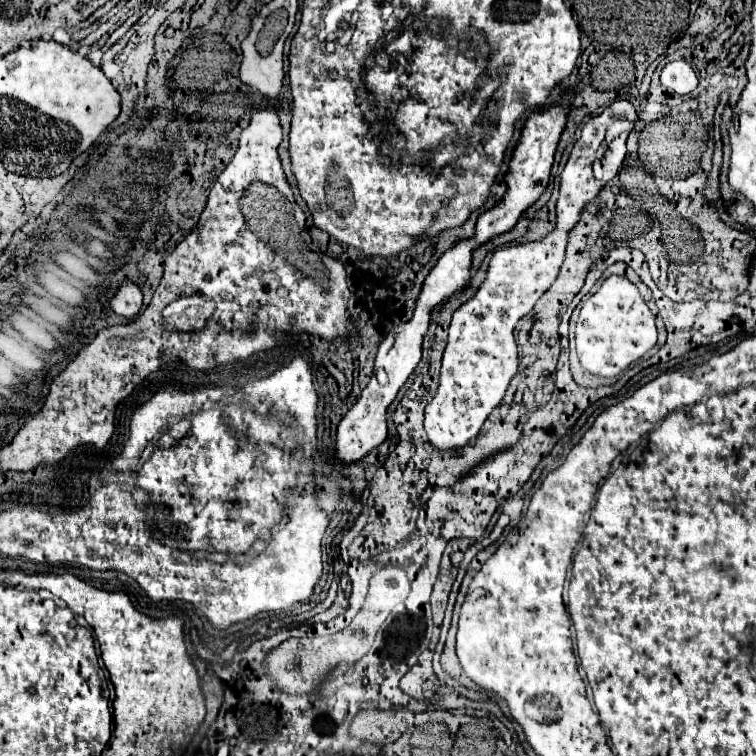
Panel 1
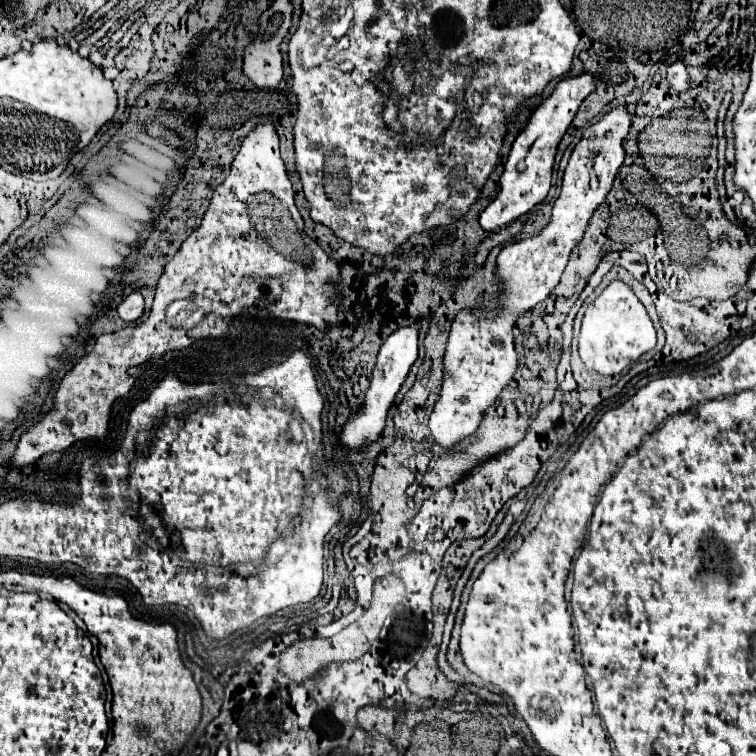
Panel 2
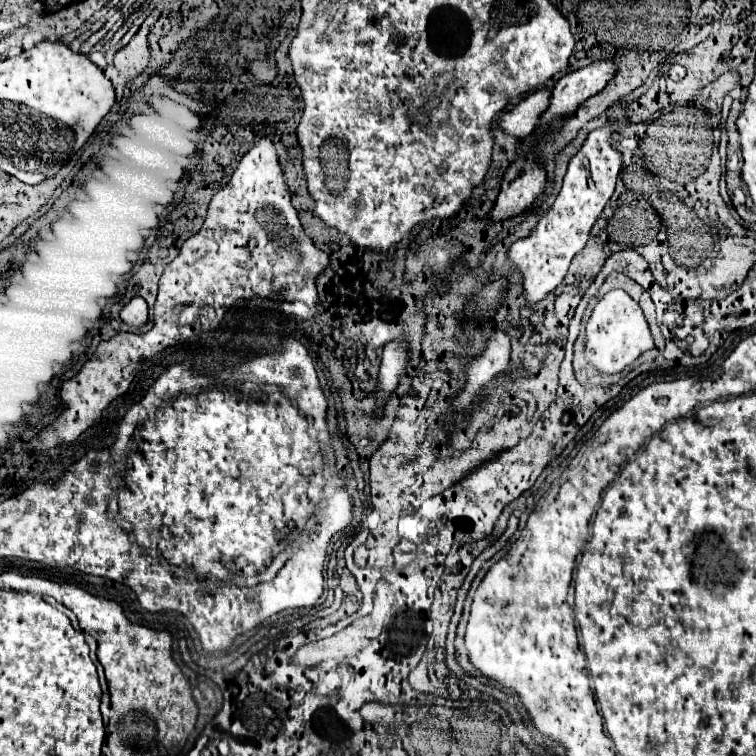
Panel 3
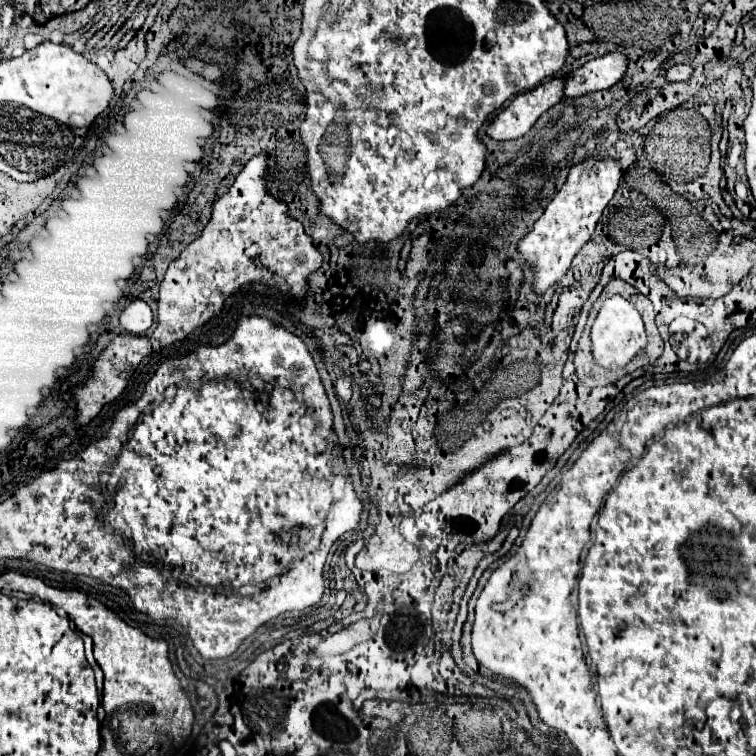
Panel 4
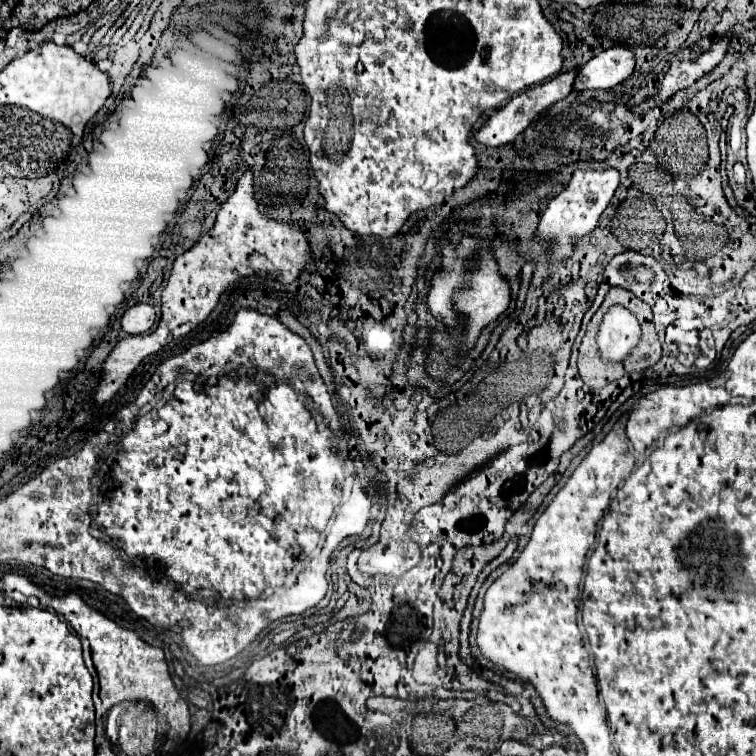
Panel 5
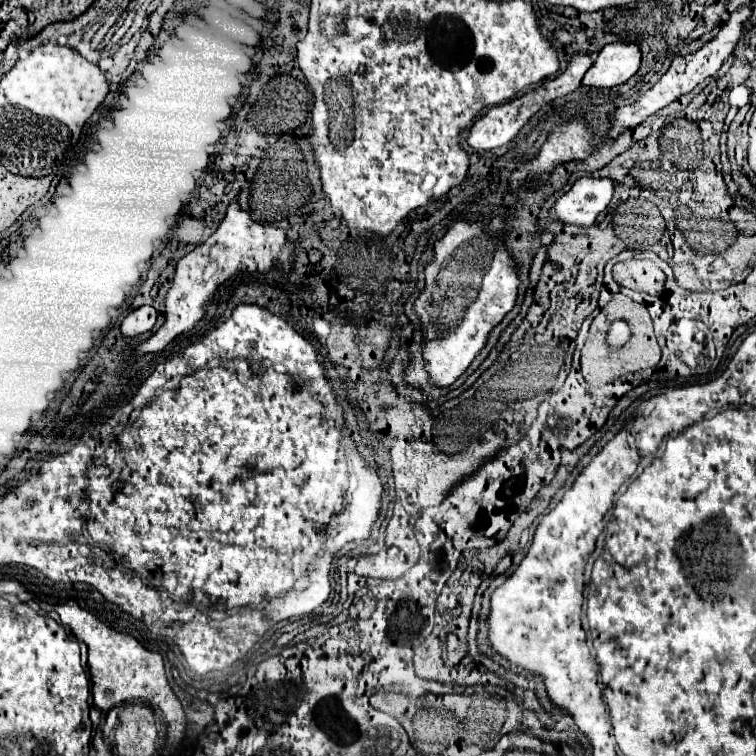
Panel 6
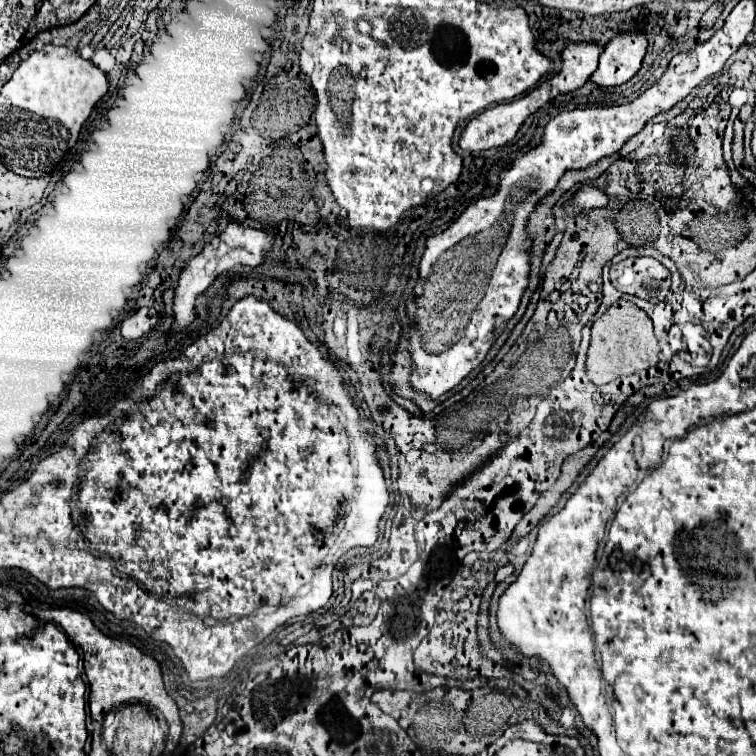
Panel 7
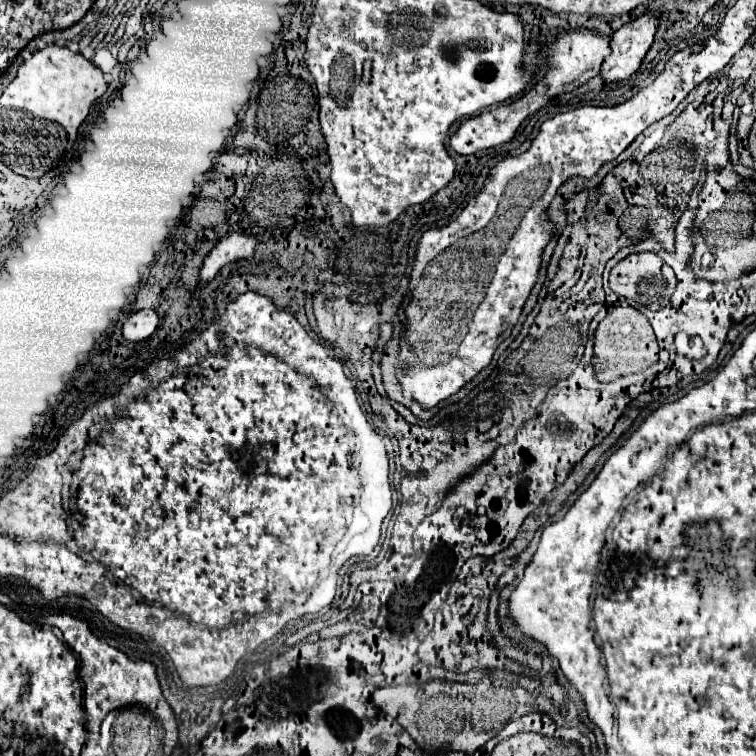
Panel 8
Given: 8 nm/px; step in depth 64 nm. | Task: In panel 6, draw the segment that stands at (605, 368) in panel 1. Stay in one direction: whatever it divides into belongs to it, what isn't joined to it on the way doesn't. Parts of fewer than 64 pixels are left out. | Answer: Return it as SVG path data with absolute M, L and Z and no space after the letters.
M616 320L616 324L612 324L612 328L608 330L608 344L612 348L620 348L620 344L626 344L628 336L630 336L628 324L624 324L622 320Z

